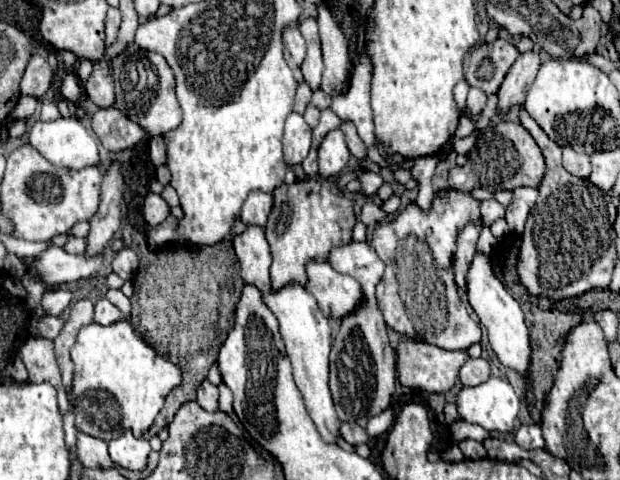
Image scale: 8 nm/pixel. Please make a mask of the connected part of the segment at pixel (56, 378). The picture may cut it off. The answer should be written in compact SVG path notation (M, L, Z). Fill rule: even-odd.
M28 339L20 347L20 357L28 369L30 383L52 383L58 391L58 403L62 411L68 411L68 397L62 385L60 367L54 355L54 343L50 339Z

